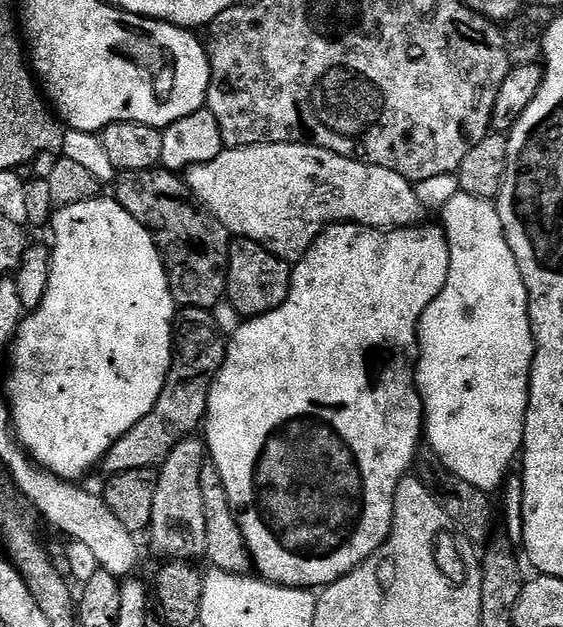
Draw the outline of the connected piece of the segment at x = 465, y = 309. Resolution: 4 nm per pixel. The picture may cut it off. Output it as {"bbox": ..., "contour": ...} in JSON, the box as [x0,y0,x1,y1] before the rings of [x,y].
{"bbox":[416,191,534,494],"contour":[[[458,191],[441,209],[440,217],[450,251],[448,282],[444,282],[444,290],[440,290],[428,310],[424,310],[416,345],[416,383],[422,396],[424,440],[452,474],[494,494],[510,463],[519,459],[522,450],[530,401],[530,367],[534,361],[534,328],[530,325],[528,290],[508,246],[498,209],[491,201]]]}

